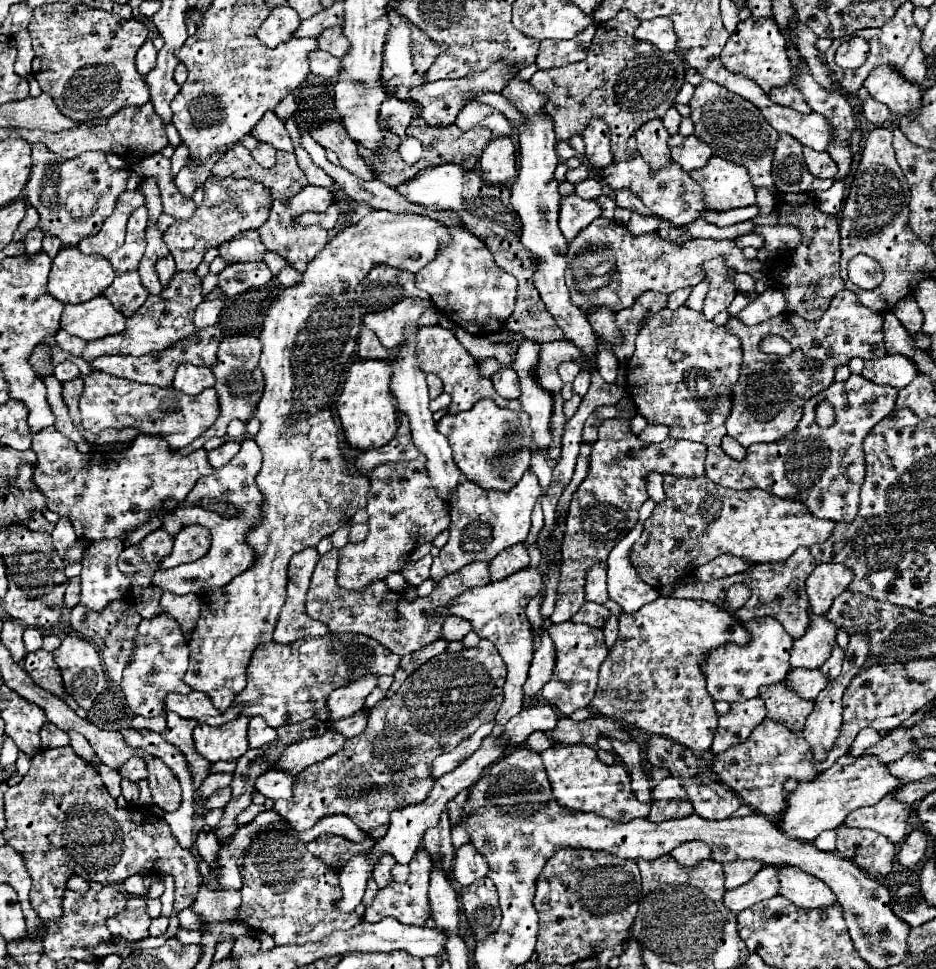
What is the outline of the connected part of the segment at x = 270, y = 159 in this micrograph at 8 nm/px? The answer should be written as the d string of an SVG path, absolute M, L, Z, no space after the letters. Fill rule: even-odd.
M259 142L259 146L253 150L253 158L255 158L257 164L261 164L263 168L273 168L273 166L275 166L275 154L277 154L277 150L275 150L273 146L261 144L261 142Z

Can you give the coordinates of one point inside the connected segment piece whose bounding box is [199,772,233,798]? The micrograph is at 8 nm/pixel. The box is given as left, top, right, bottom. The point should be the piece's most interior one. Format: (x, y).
(214, 782)

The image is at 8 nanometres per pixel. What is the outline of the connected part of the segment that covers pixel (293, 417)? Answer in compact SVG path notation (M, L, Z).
M385 210L371 212L357 224L339 230L327 242L325 250L321 250L309 262L307 270L301 274L301 280L281 290L281 294L269 306L259 336L263 342L259 366L265 376L265 394L255 412L255 416L261 420L261 430L255 436L255 442L263 452L263 466L257 476L257 484L265 494L265 504L263 522L247 534L247 542L255 548L257 560L245 574L233 578L227 586L201 596L201 616L189 638L191 660L183 676L185 684L191 690L207 694L219 712L225 712L231 706L235 694L245 688L245 668L253 650L259 644L273 640L273 630L285 602L287 564L291 556L305 548L317 546L321 538L331 536L343 528L343 524L349 524L355 512L367 506L369 480L365 476L353 476L349 470L349 460L345 460L339 448L339 428L335 426L331 414L341 374L349 364L363 324L361 308L355 302L355 288L369 274L369 270L379 264L409 272L425 268L435 258L439 242L445 242L447 236L447 226L433 218L417 214L395 216Z

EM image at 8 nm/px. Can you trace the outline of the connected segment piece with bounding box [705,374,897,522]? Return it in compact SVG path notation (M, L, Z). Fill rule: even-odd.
M851 374L849 380L833 382L829 390L823 390L821 394L805 402L803 418L793 434L787 434L785 438L781 438L781 442L749 446L745 462L733 462L733 458L719 450L719 446L709 446L705 474L709 476L709 480L725 488L761 488L779 498L789 498L805 504L817 518L851 522L857 516L859 490L865 480L863 440L877 422L893 412L895 398L897 390L889 386L877 386L875 382L865 382L865 378L861 378L859 374ZM823 400L833 404L835 410L835 422L829 428L819 428L815 422L815 408Z

